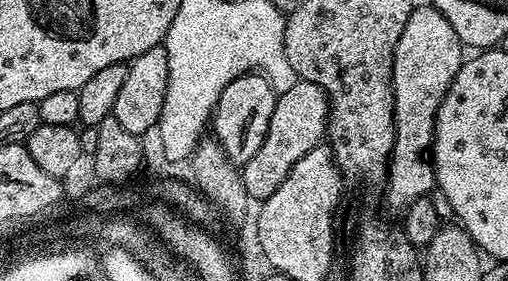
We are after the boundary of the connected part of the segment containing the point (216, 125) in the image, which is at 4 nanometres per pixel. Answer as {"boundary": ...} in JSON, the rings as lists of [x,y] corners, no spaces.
{"boundary":[[[256,72],[239,76],[223,88],[211,119],[211,134],[238,168],[244,167],[245,162],[259,152],[259,144],[263,144],[263,136],[267,136],[267,124],[271,124],[271,112],[275,112],[276,103],[277,94],[271,84]]]}

